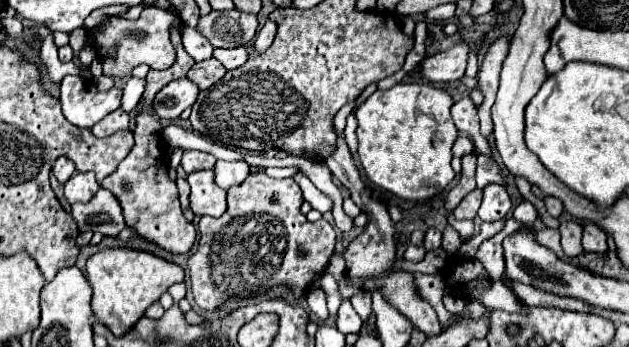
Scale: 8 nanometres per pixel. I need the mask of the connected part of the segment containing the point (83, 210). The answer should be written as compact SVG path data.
M103 188L93 196L91 202L75 202L71 206L71 216L81 232L93 230L101 232L103 236L117 236L125 228L123 212L117 198Z

